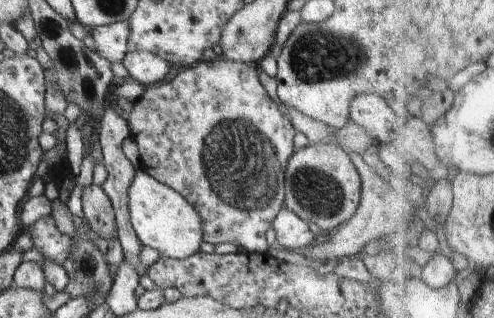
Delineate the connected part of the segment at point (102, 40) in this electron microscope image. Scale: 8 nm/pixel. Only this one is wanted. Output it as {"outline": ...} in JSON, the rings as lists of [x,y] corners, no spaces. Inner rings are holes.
{"outline":[[[129,20],[118,21],[110,25],[100,25],[92,30],[96,42],[96,52],[109,60],[110,64],[121,62],[129,51],[127,45],[130,34]]]}

